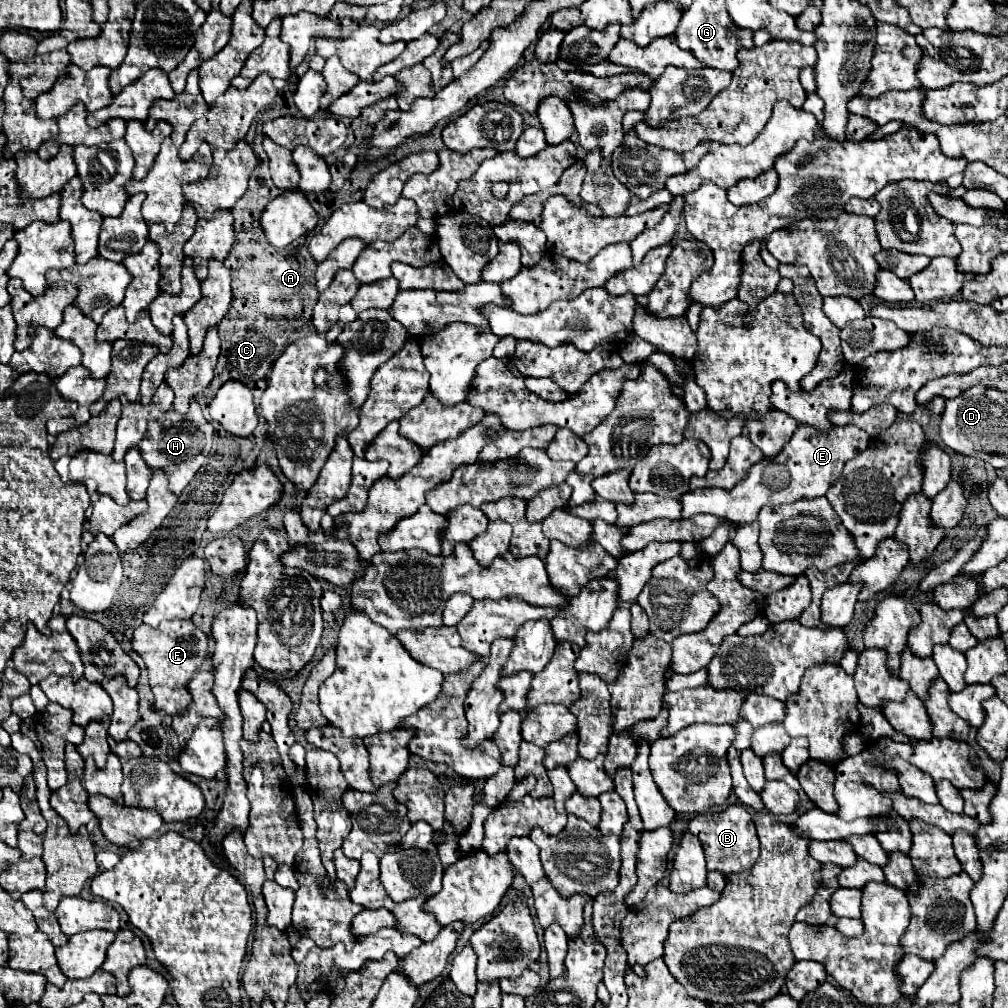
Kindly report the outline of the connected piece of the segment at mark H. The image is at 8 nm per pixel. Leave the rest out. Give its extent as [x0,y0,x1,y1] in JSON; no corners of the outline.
[139,400,213,496]

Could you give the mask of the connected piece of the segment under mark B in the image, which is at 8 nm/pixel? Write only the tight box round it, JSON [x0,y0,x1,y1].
[689,804,759,876]

